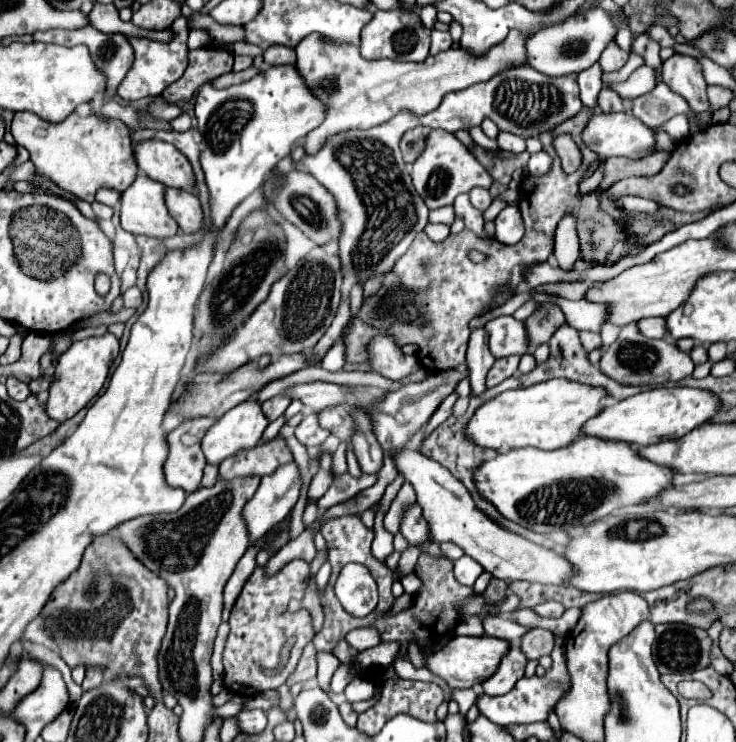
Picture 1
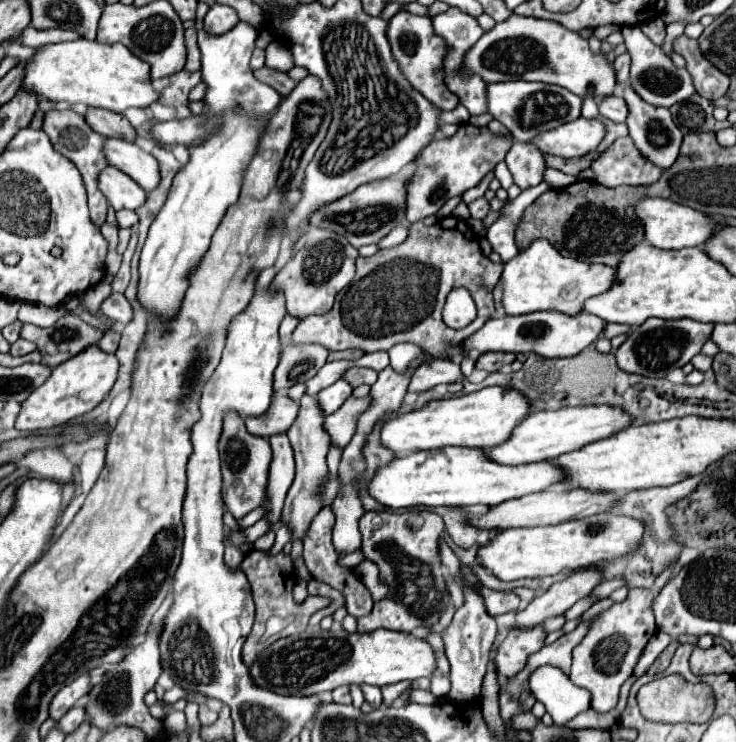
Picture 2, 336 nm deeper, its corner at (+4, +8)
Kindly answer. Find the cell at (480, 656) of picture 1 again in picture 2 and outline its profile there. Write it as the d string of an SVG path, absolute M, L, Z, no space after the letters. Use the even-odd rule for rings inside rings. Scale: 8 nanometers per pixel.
M307 629L283 639L277 639L265 647L249 675L253 683L279 695L317 695L333 691L341 685L391 685L399 681L413 681L429 677L435 669L435 653L425 639L413 635L395 633L387 629L375 629L367 633L347 633Z

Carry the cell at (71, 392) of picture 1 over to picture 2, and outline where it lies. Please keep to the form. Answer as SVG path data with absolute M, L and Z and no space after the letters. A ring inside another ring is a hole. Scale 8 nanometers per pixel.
M87 347L75 359L69 359L67 363L61 363L53 369L51 377L35 389L29 399L21 403L21 413L17 417L15 427L21 431L39 431L39 429L51 429L59 425L67 425L71 419L77 419L89 411L93 411L111 391L115 379L117 379L117 357L101 351L99 347Z

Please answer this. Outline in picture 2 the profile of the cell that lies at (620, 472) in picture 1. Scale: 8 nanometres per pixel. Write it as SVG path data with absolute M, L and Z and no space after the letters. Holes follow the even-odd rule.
M443 447L433 451L419 451L405 457L397 457L379 467L367 485L369 495L389 507L471 507L471 505L497 505L521 495L543 491L565 479L563 471L549 461L529 465L497 465L491 463L481 449L467 447Z

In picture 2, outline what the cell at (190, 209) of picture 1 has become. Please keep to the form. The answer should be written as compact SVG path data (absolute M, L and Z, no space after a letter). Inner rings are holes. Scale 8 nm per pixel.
M107 137L103 153L109 165L127 173L145 191L153 191L159 185L159 163L153 155L139 149L133 141Z

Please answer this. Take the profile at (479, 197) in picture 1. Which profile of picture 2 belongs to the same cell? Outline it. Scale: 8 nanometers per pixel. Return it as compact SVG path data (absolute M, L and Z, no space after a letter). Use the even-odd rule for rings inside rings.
M485 197L471 201L471 203L469 203L469 213L471 213L473 219L479 219L479 221L485 219L487 213L489 213L489 201L487 201Z

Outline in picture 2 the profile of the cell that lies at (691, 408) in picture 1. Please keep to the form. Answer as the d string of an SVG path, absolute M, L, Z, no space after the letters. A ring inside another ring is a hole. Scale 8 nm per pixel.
M585 405L585 407L563 407L557 411L537 411L525 417L513 429L513 435L505 443L493 447L485 455L489 461L501 463L501 465L523 465L523 463L547 461L563 453L581 449L591 441L605 439L627 425L631 425L631 417L623 413L619 407L609 407L609 405Z

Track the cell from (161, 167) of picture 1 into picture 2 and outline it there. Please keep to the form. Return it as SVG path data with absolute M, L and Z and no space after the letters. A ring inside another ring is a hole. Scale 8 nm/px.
M87 107L85 119L87 119L89 127L93 131L101 133L103 137L117 137L117 139L135 141L135 129L121 113L97 109L97 107Z

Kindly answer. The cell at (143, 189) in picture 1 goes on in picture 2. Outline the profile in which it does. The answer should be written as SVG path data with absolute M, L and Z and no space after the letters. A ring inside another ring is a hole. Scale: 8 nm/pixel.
M105 167L99 177L99 191L107 197L109 205L119 211L119 209L137 209L145 203L147 193L123 171L117 167Z

